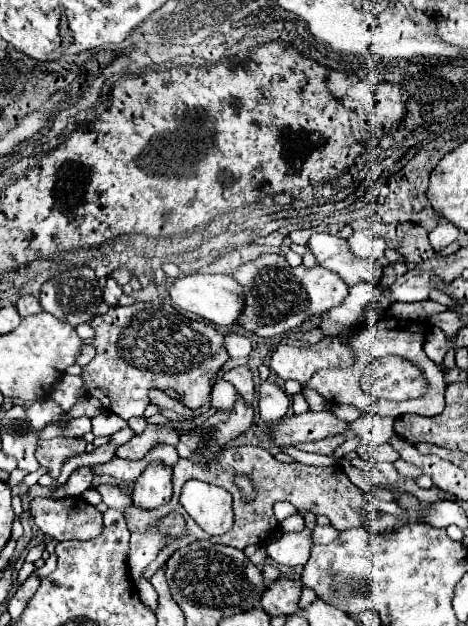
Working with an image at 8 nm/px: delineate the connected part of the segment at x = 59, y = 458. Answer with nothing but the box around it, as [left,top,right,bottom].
[36,437,86,479]

